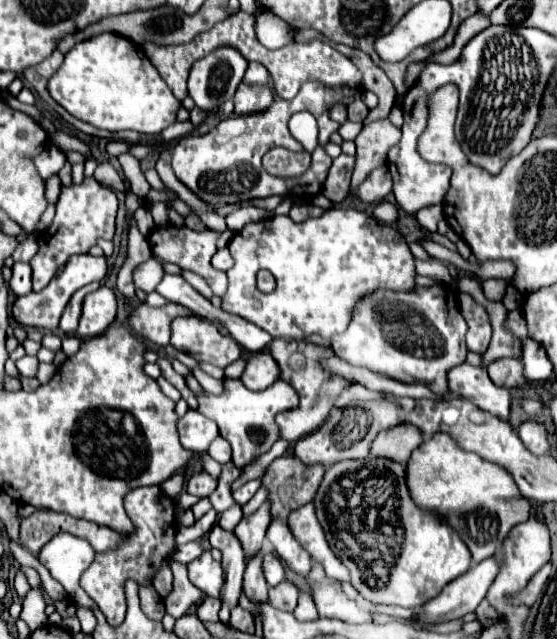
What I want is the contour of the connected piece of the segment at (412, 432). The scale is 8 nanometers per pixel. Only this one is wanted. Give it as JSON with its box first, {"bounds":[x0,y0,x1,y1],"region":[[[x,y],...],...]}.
{"bounds":[371,424,423,462],"region":[[[399,424],[395,428],[379,432],[371,446],[371,454],[387,456],[397,462],[407,462],[411,452],[423,442],[423,434],[413,424]]]}

